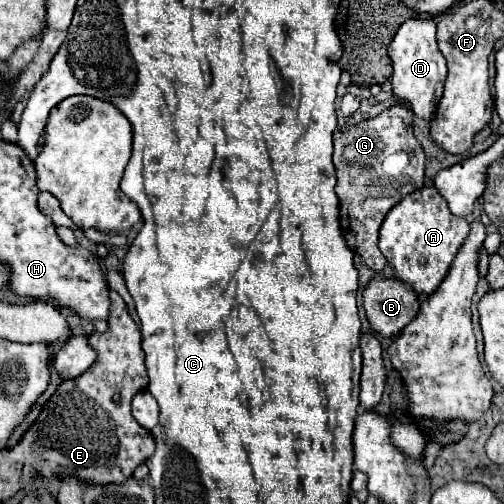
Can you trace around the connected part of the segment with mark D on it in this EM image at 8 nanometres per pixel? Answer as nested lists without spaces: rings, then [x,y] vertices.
[[[416,18],[406,20],[398,28],[390,44],[390,58],[394,66],[394,74],[392,74],[394,96],[400,102],[406,102],[418,118],[430,120],[442,98],[442,88],[444,88],[446,74],[448,74],[446,60],[436,44],[436,24],[430,18],[428,20],[416,20]]]

